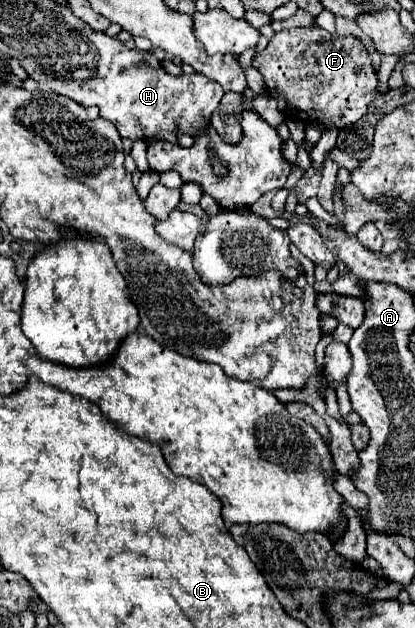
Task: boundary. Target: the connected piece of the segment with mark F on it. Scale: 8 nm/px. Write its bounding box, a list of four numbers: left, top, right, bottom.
[252,26,382,130]

